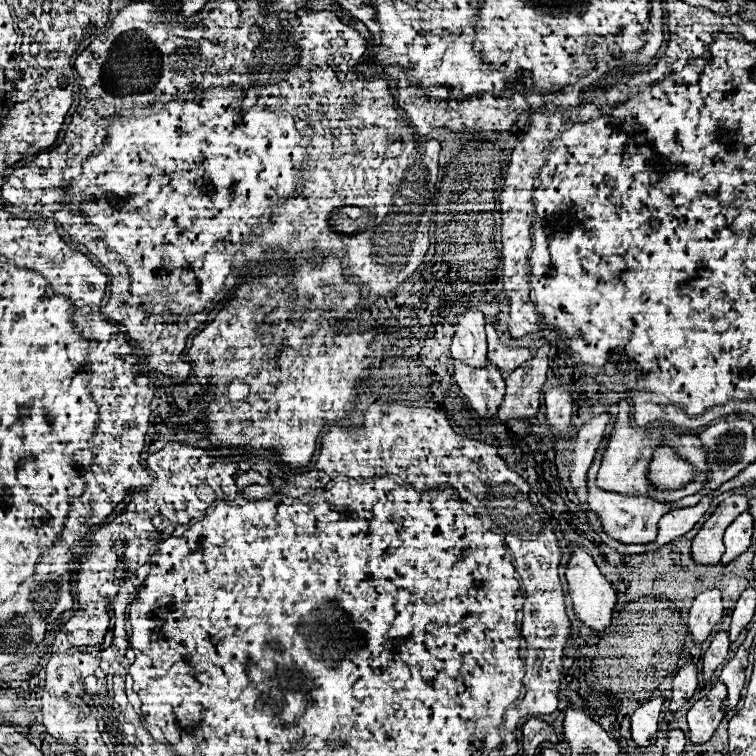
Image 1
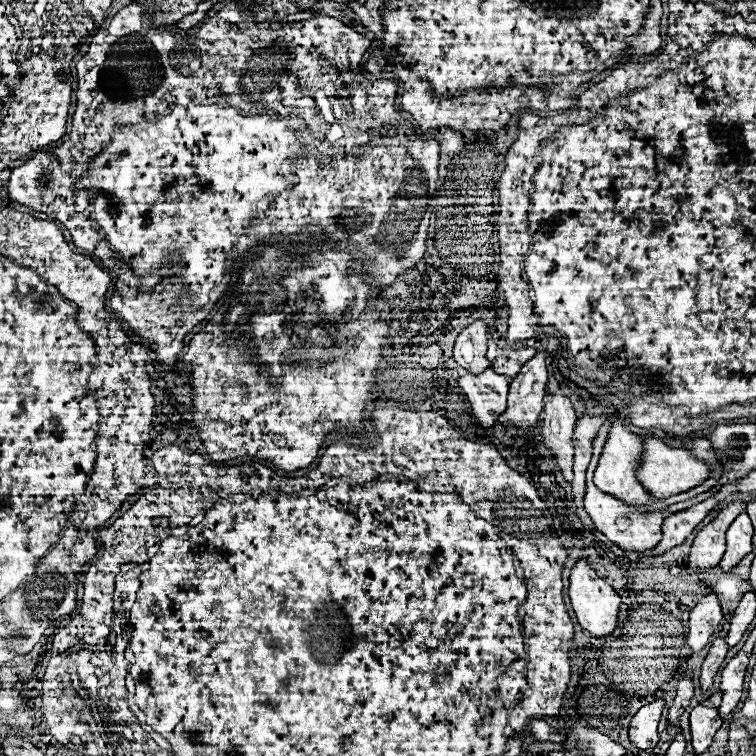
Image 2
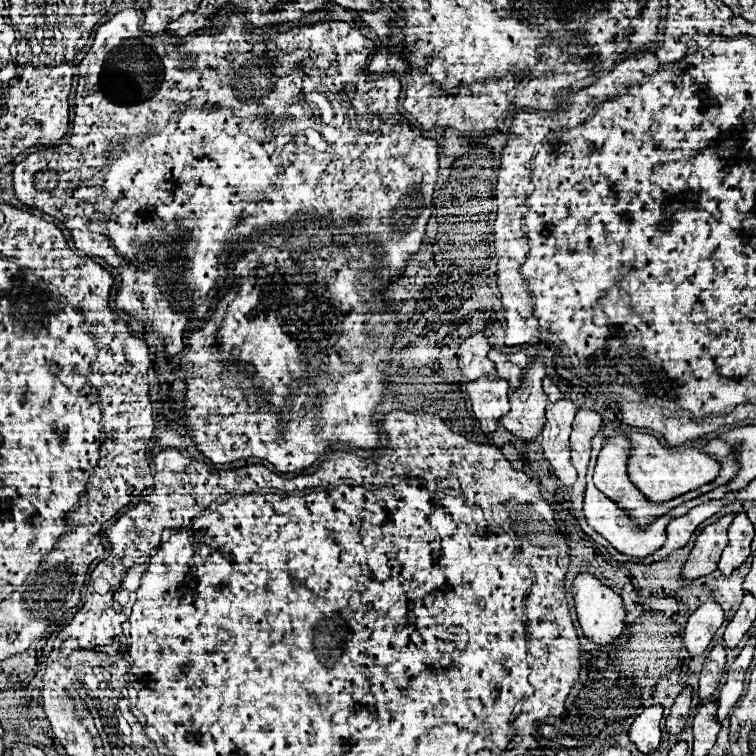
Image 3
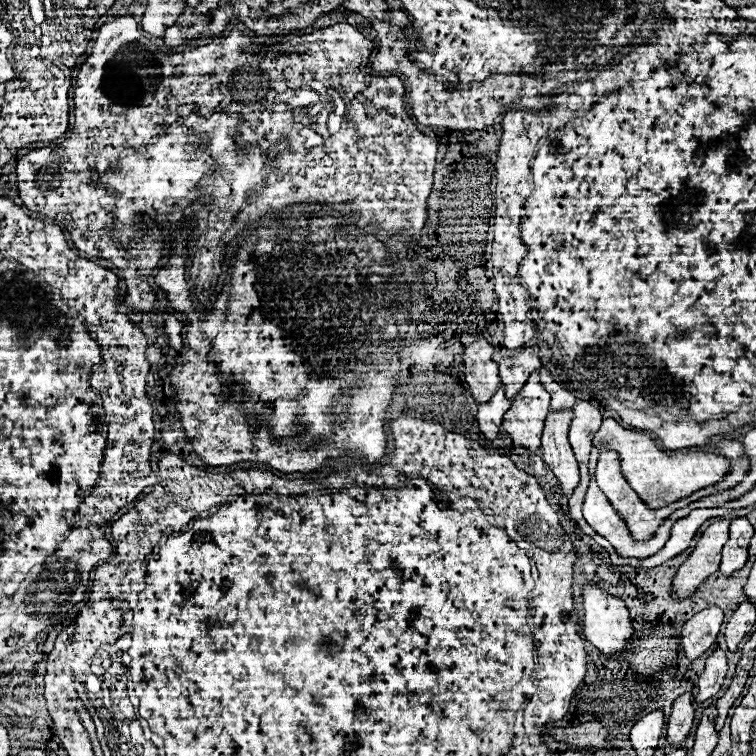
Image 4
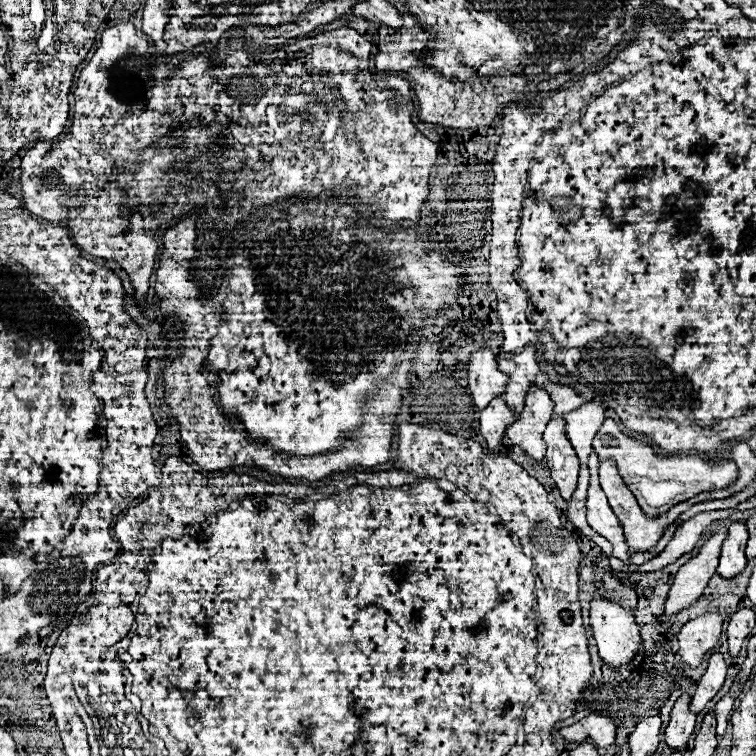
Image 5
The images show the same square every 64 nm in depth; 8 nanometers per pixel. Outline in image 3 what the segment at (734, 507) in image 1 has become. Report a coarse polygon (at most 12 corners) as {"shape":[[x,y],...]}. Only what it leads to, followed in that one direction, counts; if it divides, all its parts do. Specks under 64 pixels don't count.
{"shape":[[736,514],[708,524],[696,538],[684,580],[714,572]]}

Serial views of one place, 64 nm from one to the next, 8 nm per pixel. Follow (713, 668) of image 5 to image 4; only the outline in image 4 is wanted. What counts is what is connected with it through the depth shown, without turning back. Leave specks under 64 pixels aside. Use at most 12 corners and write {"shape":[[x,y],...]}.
{"shape":[[718,648],[706,660],[696,704],[720,690],[726,654]]}

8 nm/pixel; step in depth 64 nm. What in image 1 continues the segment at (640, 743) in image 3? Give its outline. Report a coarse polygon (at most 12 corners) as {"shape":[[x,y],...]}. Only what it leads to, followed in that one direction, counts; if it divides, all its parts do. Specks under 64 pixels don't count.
{"shape":[[656,696],[632,714],[632,738],[652,746],[664,696]]}

